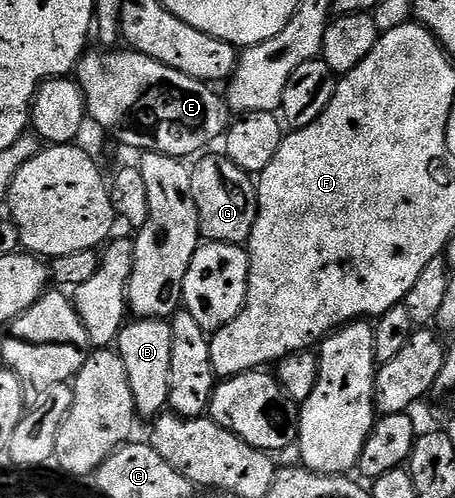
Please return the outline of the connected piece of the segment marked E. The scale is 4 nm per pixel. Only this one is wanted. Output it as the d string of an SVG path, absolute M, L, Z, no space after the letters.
M94 49L87 50L78 60L76 82L86 98L86 114L106 131L111 131L126 147L139 147L139 152L155 151L170 155L174 159L185 160L186 155L197 156L205 152L213 139L221 140L228 130L232 115L228 104L213 86L202 83L180 69L172 69L152 57L133 49Z

